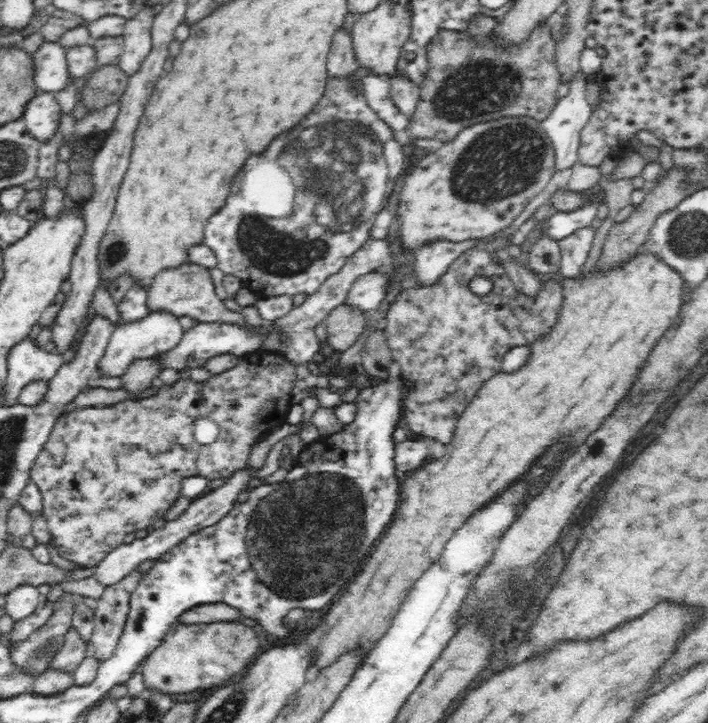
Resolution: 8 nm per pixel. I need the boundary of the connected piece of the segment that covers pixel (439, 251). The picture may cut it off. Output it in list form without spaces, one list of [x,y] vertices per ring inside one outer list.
[[[434,242],[414,253],[416,260],[416,287],[427,287],[437,283],[450,265],[466,250],[476,248],[480,242]]]

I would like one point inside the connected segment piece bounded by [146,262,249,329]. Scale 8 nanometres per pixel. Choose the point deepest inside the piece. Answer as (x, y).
(187, 292)

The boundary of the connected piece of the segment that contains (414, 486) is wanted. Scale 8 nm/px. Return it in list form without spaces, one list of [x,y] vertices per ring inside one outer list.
[[[634,255],[628,256],[628,260],[624,264],[618,266],[599,266],[596,270],[588,273],[578,275],[578,278],[565,278],[562,285],[562,307],[558,310],[556,320],[556,328],[550,328],[550,332],[528,344],[528,358],[516,372],[500,372],[498,375],[492,376],[482,384],[481,388],[470,400],[469,404],[465,406],[465,410],[461,412],[456,429],[453,434],[453,440],[446,445],[446,455],[436,462],[424,464],[420,466],[414,474],[410,474],[404,482],[402,482],[402,492],[400,498],[406,502],[398,504],[398,510],[394,514],[394,520],[390,522],[390,526],[386,528],[384,536],[378,540],[376,548],[372,550],[370,558],[366,560],[364,568],[360,570],[360,574],[348,584],[348,590],[340,596],[340,600],[328,610],[326,614],[326,632],[324,638],[320,638],[318,646],[316,646],[316,660],[314,660],[314,668],[324,668],[328,664],[332,664],[338,660],[342,654],[349,651],[354,651],[354,648],[362,648],[366,656],[373,649],[375,642],[387,631],[394,618],[395,613],[398,612],[398,604],[402,604],[402,600],[406,598],[406,592],[410,592],[410,588],[414,586],[414,582],[423,576],[428,568],[432,566],[432,562],[436,562],[444,550],[444,542],[448,542],[452,538],[452,534],[456,532],[456,528],[460,528],[468,516],[474,510],[482,509],[488,502],[498,496],[502,490],[506,490],[510,484],[515,481],[520,481],[534,466],[535,461],[546,453],[546,450],[552,444],[556,444],[561,439],[572,439],[572,445],[577,448],[582,445],[590,432],[594,432],[601,424],[606,415],[610,415],[611,410],[617,406],[617,400],[629,389],[629,386],[634,378],[641,372],[642,366],[646,364],[650,352],[655,347],[654,342],[658,342],[663,336],[662,332],[666,332],[671,324],[674,324],[681,308],[678,308],[678,276],[674,276],[674,272],[670,272],[670,267],[666,263],[658,264],[658,260],[650,260],[650,256],[646,256],[646,260],[634,260]]]

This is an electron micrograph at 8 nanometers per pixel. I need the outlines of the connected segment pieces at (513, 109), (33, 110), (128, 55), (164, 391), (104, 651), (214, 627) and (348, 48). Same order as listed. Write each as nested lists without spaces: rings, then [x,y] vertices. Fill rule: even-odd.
[[[541,24],[531,32],[530,40],[514,48],[494,48],[490,40],[482,40],[478,46],[470,40],[468,32],[441,31],[426,48],[428,57],[428,74],[418,85],[419,102],[414,113],[408,118],[408,126],[404,128],[407,141],[404,147],[410,147],[418,138],[448,142],[462,129],[473,124],[498,120],[504,117],[534,117],[540,112],[546,112],[546,100],[550,100],[550,112],[554,109],[554,96],[560,86],[558,69],[554,66],[554,52],[557,42],[551,35],[551,26]]]
[[[34,92],[33,96],[23,103],[25,108],[24,124],[31,135],[39,142],[46,142],[60,122],[61,108],[53,92]]]
[[[145,7],[134,18],[126,21],[123,31],[124,47],[118,66],[128,75],[133,75],[152,50],[152,24],[155,14]]]
[[[257,350],[247,356],[243,356],[239,361],[235,361],[232,368],[226,368],[225,371],[214,375],[214,378],[208,380],[206,384],[192,382],[192,379],[181,379],[173,385],[164,384],[160,387],[160,392],[158,392],[156,396],[152,396],[152,398],[144,398],[144,400],[126,399],[104,408],[77,408],[67,415],[60,415],[55,422],[54,428],[51,430],[49,439],[46,444],[44,444],[45,448],[42,449],[38,460],[34,463],[32,472],[30,472],[30,480],[32,480],[32,483],[40,486],[39,490],[42,495],[43,505],[42,512],[44,512],[44,518],[48,523],[48,529],[51,533],[50,544],[58,550],[60,558],[75,562],[79,566],[96,566],[101,560],[106,558],[109,552],[112,552],[112,550],[123,543],[123,538],[126,534],[133,532],[137,535],[142,535],[151,529],[155,521],[163,518],[175,500],[181,497],[181,485],[184,478],[200,476],[211,482],[215,479],[226,479],[232,476],[234,472],[248,468],[248,454],[250,454],[250,448],[258,442],[258,438],[260,438],[264,432],[268,432],[268,430],[272,430],[272,428],[276,428],[276,426],[282,426],[282,424],[287,422],[286,415],[288,408],[291,407],[290,392],[292,392],[292,388],[294,388],[294,384],[297,381],[294,367],[295,366],[286,360],[282,354]],[[196,418],[210,418],[210,420],[214,420],[214,422],[218,424],[220,434],[215,442],[212,442],[212,444],[196,443],[196,440],[192,436],[192,426],[190,426]]]
[[[138,570],[130,572],[118,584],[106,588],[102,598],[98,599],[98,608],[94,615],[94,628],[91,636],[92,655],[100,662],[108,660],[118,646],[124,630],[129,604],[134,590],[141,582]]]
[[[224,621],[212,624],[174,623],[163,636],[162,644],[141,663],[144,684],[150,690],[166,694],[186,694],[198,688],[210,688],[222,682],[231,682],[244,668],[254,663],[260,652],[258,635],[252,627]]]
[[[343,29],[336,32],[328,56],[328,76],[334,79],[348,79],[358,69],[358,61],[352,51],[351,34]]]

